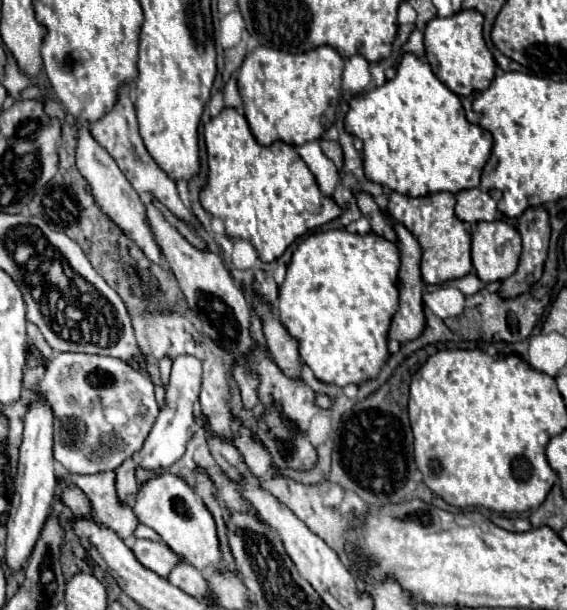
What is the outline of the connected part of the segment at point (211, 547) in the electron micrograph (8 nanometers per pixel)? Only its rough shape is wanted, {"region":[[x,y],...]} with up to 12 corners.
{"region":[[161,473],[133,513],[193,567],[219,569],[213,515]]}

